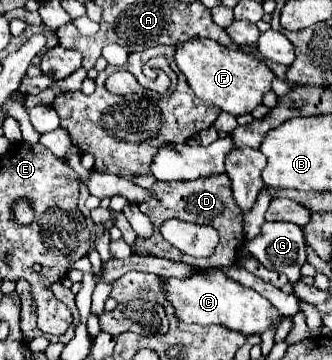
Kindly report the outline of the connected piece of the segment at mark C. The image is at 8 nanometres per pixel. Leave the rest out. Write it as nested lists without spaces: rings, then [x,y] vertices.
[[[205,269],[197,271],[187,279],[161,279],[161,287],[165,297],[169,299],[175,315],[183,323],[199,323],[199,325],[223,325],[227,329],[239,331],[243,335],[263,333],[267,327],[279,327],[281,313],[257,291],[243,287],[241,283],[233,281],[219,269]]]

